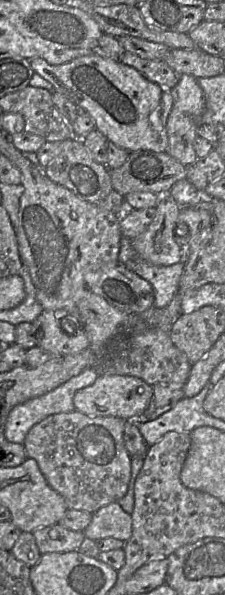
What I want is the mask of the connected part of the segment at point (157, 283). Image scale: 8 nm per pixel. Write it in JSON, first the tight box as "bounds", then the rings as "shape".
{"bounds":[118,238,185,308],"shape":[[[126,238],[121,240],[118,263],[152,285],[154,306],[157,308],[166,307],[177,293],[185,264],[179,262],[169,266],[158,266],[147,263],[136,257],[131,240]]]}

